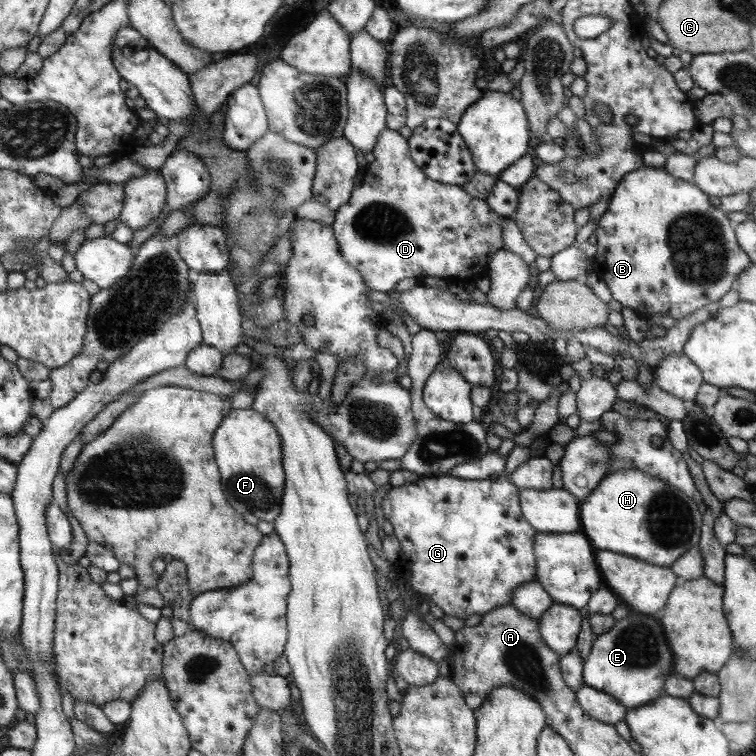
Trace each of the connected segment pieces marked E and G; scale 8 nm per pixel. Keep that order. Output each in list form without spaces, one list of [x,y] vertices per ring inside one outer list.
[[[631,614],[615,621],[609,630],[599,634],[592,642],[591,651],[585,657],[582,666],[582,676],[585,686],[595,688],[599,692],[608,693],[614,700],[620,702],[625,709],[643,707],[653,700],[665,695],[665,682],[668,680],[669,668],[671,668],[671,652],[665,644],[661,626],[651,620],[649,616]]]
[[[514,446],[507,454],[505,459],[504,471],[498,475],[498,479],[492,482],[490,479],[481,480],[463,480],[461,477],[455,477],[451,474],[439,476],[427,476],[420,478],[415,483],[410,483],[401,487],[391,487],[387,494],[381,500],[381,510],[385,520],[391,523],[393,534],[397,538],[400,546],[400,561],[409,570],[409,586],[413,589],[420,600],[428,603],[433,602],[435,606],[439,606],[444,614],[459,619],[466,619],[471,614],[479,614],[481,616],[488,614],[489,611],[497,607],[504,607],[512,604],[512,598],[517,587],[523,583],[536,580],[536,556],[535,556],[535,538],[536,529],[525,520],[520,510],[519,489],[509,480],[509,473],[515,470],[517,466],[524,464],[530,459],[529,448],[525,446]]]

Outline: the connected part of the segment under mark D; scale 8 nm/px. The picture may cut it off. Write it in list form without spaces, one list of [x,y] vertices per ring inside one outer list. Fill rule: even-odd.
[[[386,127],[380,132],[380,136],[376,140],[376,146],[373,147],[371,154],[373,154],[374,161],[369,164],[364,171],[366,178],[352,191],[352,196],[348,202],[334,212],[335,220],[333,220],[333,223],[330,225],[333,234],[336,236],[336,240],[340,242],[340,250],[344,256],[344,260],[361,274],[364,278],[364,284],[368,286],[369,290],[389,293],[393,290],[395,284],[397,284],[399,280],[403,280],[403,278],[422,278],[425,276],[433,276],[444,280],[453,278],[454,280],[464,282],[473,280],[480,281],[487,271],[489,258],[491,258],[493,253],[503,248],[500,225],[502,220],[505,219],[504,216],[497,216],[497,212],[493,212],[493,210],[489,208],[487,201],[469,196],[467,192],[461,190],[461,187],[441,184],[425,176],[423,170],[412,160],[408,139],[403,138],[397,131],[391,128]],[[443,230],[455,233],[455,238],[453,238],[453,240],[446,240],[443,234],[441,234]]]

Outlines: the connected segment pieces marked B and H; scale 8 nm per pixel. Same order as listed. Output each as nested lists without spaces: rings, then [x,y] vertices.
[[[643,166],[624,175],[594,231],[597,255],[592,260],[592,271],[603,280],[613,300],[644,319],[659,314],[679,320],[699,311],[705,304],[718,302],[734,287],[736,278],[751,261],[735,242],[733,228],[723,210],[713,208],[707,202],[707,195],[693,182],[679,180],[664,168]]]
[[[639,469],[608,472],[580,506],[580,530],[592,541],[593,548],[621,552],[622,556],[644,561],[657,567],[671,567],[677,559],[700,540],[701,514],[691,498],[684,496],[657,476]]]

